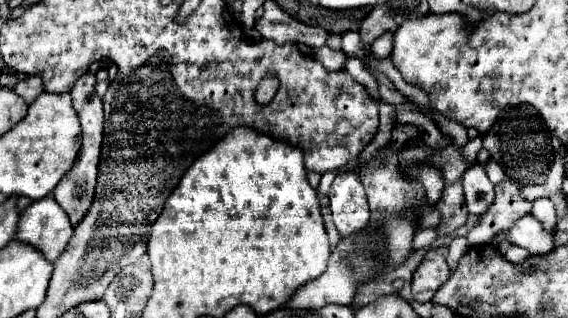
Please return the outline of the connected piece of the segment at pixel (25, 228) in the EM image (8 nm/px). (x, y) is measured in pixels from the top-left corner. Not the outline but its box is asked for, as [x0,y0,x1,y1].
[17,196,73,262]

